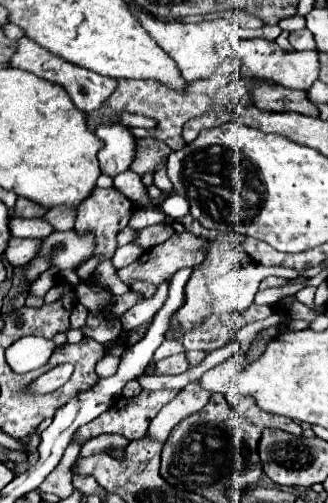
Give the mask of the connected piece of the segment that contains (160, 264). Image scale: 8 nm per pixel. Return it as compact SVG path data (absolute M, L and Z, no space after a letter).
M176 232L172 234L166 242L158 244L158 246L152 246L148 250L144 250L144 254L132 262L130 266L126 268L120 268L116 270L118 278L124 282L124 284L132 284L134 280L142 280L142 282L150 282L150 284L162 284L166 280L170 280L170 276L178 270L178 268L192 268L192 266L198 266L202 260L204 260L204 252L206 252L206 246L208 246L208 240L204 238L198 238L190 232Z

